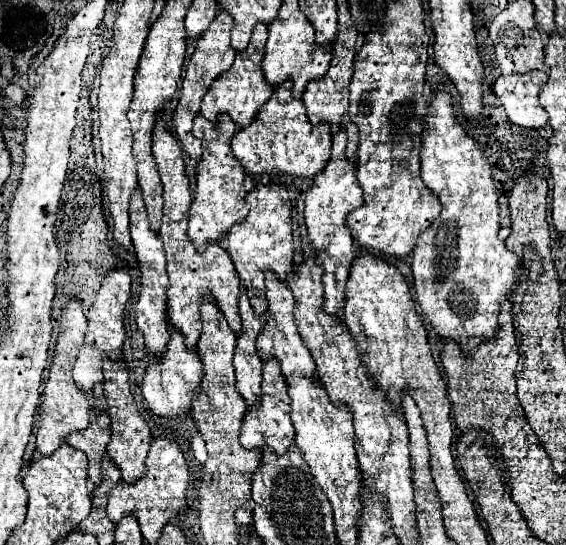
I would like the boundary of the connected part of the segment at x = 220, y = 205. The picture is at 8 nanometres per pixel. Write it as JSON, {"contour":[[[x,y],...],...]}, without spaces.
{"contour":[[[223,115],[217,125],[211,125],[203,117],[199,117],[193,125],[193,135],[203,141],[203,157],[197,167],[197,187],[193,195],[193,205],[189,211],[189,229],[187,235],[193,241],[195,249],[201,253],[209,243],[221,241],[221,237],[235,225],[247,217],[245,203],[245,173],[243,167],[235,161],[231,153],[231,139],[235,135],[235,123]]]}

